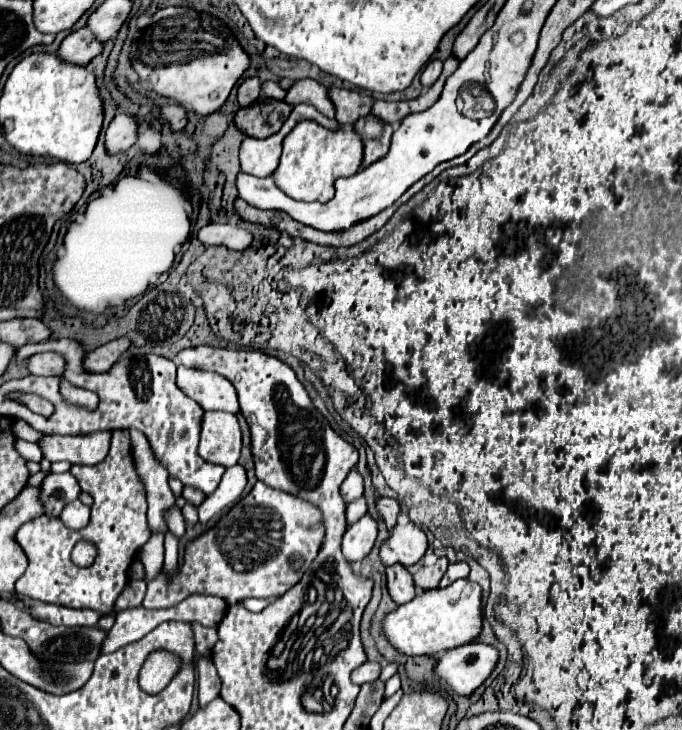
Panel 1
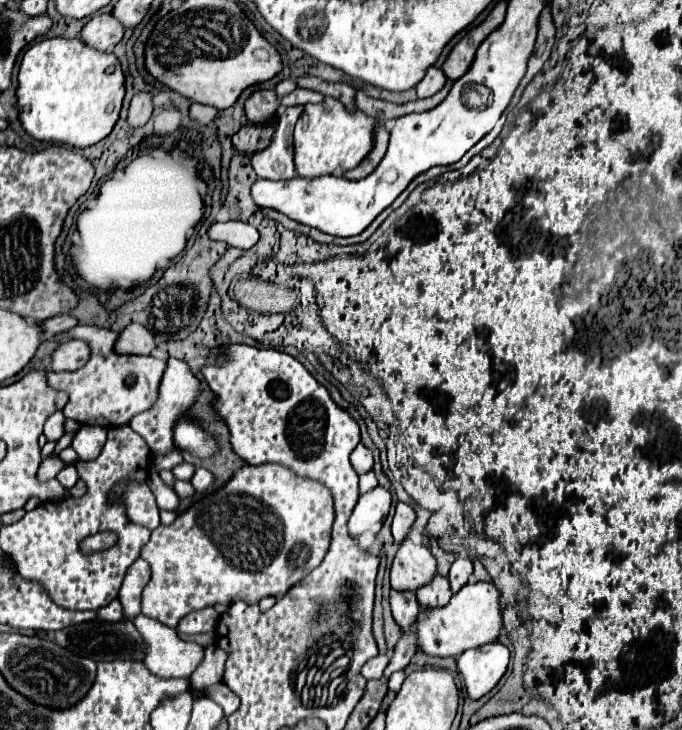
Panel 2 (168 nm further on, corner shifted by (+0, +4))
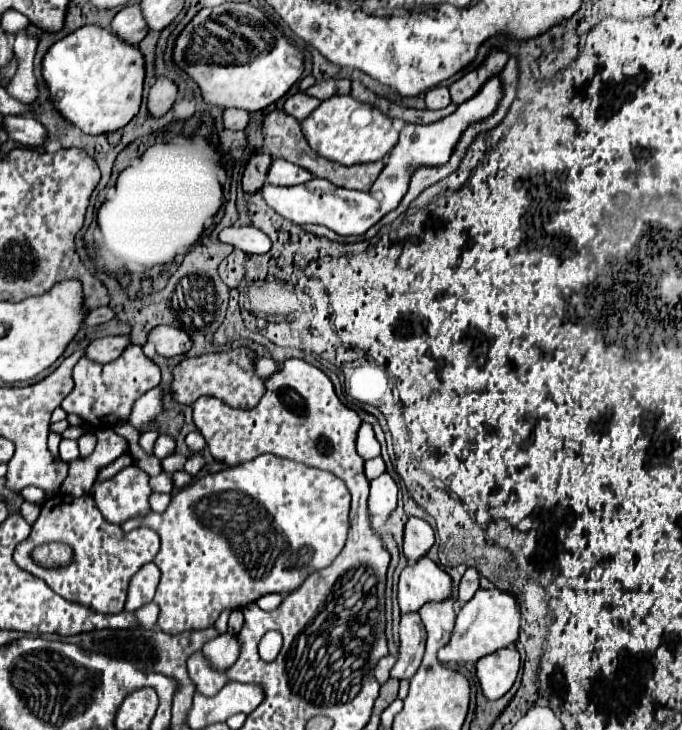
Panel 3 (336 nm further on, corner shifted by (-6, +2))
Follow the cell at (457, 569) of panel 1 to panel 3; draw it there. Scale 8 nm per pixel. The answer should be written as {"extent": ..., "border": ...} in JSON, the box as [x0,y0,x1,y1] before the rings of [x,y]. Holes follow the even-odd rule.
{"extent":[458,568,480,602],"border":[[[468,568],[466,574],[462,576],[462,582],[460,582],[460,588],[458,588],[460,602],[468,602],[478,588],[480,588],[480,574],[478,574],[476,568]]]}

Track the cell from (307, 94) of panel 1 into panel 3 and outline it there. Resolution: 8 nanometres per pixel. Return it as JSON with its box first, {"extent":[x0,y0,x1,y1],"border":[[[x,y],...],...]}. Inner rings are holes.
{"extent":[284,94,318,122],"border":[[[294,94],[294,96],[290,96],[288,100],[286,100],[286,104],[284,104],[284,112],[286,114],[290,114],[290,116],[294,116],[298,122],[302,122],[304,118],[308,118],[310,116],[310,112],[314,110],[314,108],[318,108],[318,100],[316,98],[310,98],[310,96],[306,96],[306,94]]]}

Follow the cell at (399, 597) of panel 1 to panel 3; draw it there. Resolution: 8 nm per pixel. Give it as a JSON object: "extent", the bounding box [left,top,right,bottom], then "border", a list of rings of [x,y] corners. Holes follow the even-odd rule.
{"extent":[390,614,426,680],"border":[[[404,614],[400,620],[400,656],[390,676],[398,680],[410,680],[424,656],[426,644],[426,630],[422,626],[420,614]]]}

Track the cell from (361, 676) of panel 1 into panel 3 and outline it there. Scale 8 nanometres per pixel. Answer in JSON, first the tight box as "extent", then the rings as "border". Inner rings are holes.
{"extent":[374,656,396,684],"border":[[[384,656],[378,664],[376,664],[376,668],[374,668],[374,676],[376,676],[376,680],[380,682],[380,684],[384,684],[388,678],[390,678],[390,670],[392,670],[392,666],[396,664],[396,656]]]}

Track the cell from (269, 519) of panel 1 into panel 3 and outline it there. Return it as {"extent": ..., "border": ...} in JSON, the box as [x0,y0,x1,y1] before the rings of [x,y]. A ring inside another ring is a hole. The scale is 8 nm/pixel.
{"extent":[126,454,350,634],"border":[[[262,454],[246,464],[208,474],[176,492],[164,512],[146,514],[144,522],[126,522],[158,530],[162,546],[154,564],[162,572],[154,602],[160,606],[158,628],[168,634],[214,626],[224,608],[244,608],[264,594],[288,594],[312,572],[326,568],[344,548],[348,534],[350,492],[330,472]]]}

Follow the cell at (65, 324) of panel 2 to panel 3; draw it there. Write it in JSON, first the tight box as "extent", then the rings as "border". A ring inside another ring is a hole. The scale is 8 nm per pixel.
{"extent":[84,306,114,326],"border":[[[102,306],[102,308],[94,308],[86,320],[84,320],[84,326],[98,326],[98,324],[104,324],[108,320],[114,318],[114,310],[108,308],[108,306]]]}

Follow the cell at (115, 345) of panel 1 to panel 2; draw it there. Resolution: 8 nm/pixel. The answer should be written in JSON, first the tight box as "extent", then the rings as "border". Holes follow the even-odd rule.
{"extent":[114,324,154,354],"border":[[[142,324],[126,326],[114,344],[116,354],[150,354],[152,350],[154,350],[154,336]]]}

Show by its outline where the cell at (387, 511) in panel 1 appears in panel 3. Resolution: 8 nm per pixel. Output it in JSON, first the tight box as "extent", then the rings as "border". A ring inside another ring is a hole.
{"extent":[404,518,434,564],"border":[[[408,518],[404,530],[404,554],[410,564],[418,562],[418,558],[426,556],[434,546],[434,530],[428,522],[420,518]]]}

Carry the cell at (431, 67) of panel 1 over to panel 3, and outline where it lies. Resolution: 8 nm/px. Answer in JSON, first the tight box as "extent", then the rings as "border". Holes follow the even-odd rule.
{"extent":[426,86,450,110],"border":[[[438,86],[438,88],[432,88],[426,92],[426,106],[430,110],[438,110],[438,108],[446,108],[450,104],[450,94],[448,94],[448,88],[444,86]]]}

